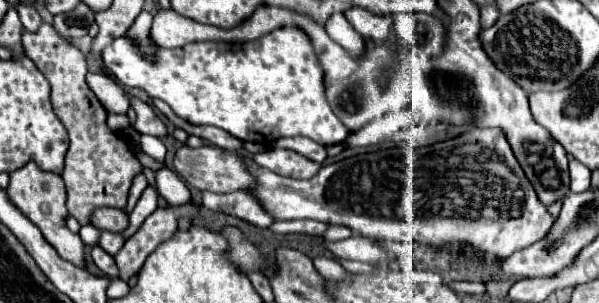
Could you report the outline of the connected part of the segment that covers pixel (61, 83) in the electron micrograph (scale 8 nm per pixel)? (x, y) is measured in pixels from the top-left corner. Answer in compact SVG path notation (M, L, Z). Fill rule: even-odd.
M43 22L36 33L22 31L22 49L44 77L52 85L52 107L58 119L64 123L70 135L70 149L66 153L66 167L62 179L66 183L66 207L68 213L78 219L80 225L90 221L90 213L98 207L124 209L132 179L142 173L142 165L136 159L128 139L120 131L112 131L106 125L108 111L98 103L96 95L86 85L86 55L70 41L62 39L51 24Z

